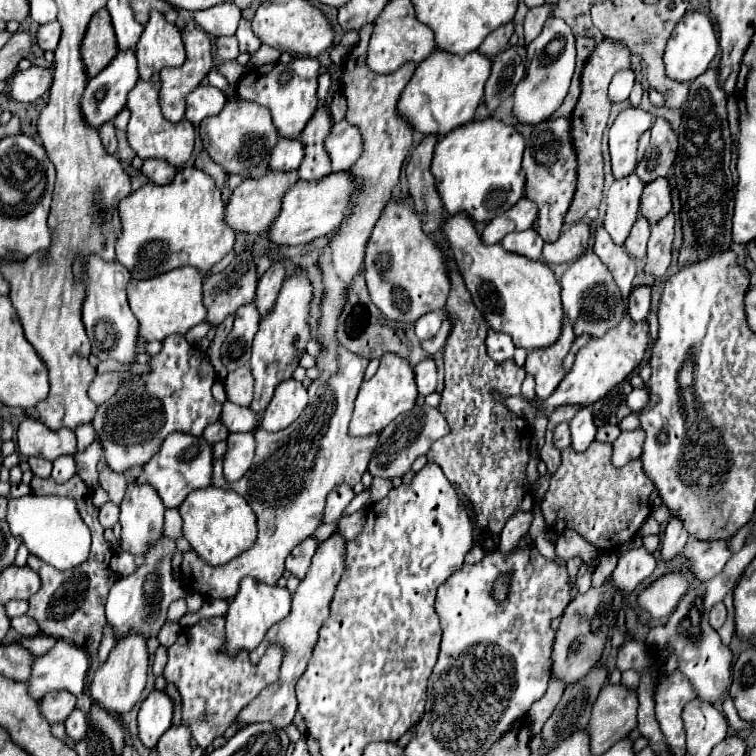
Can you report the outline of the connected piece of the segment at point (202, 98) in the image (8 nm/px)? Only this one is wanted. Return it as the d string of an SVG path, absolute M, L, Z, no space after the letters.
M203 83L197 89L193 89L187 95L187 111L185 111L185 119L191 121L193 125L199 125L201 119L219 113L225 105L225 95L221 93L221 89Z

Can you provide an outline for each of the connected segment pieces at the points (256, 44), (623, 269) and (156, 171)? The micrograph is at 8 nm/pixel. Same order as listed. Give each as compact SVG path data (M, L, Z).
M241 19L235 37L239 39L239 51L241 51L241 53L249 53L249 55L253 55L253 53L257 53L259 47L261 47L261 41L255 37L249 19Z
M599 221L595 227L595 245L593 251L603 259L603 263L609 267L609 271L615 277L615 283L619 285L623 297L629 295L629 255L623 247L615 245L605 231L603 223Z
M147 159L143 163L143 169L141 169L143 175L147 175L153 183L171 183L177 169L171 169L171 165L167 165L167 161L155 161L155 159Z

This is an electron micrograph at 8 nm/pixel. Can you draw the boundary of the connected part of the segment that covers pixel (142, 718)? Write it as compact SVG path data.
M153 691L139 709L137 725L139 725L139 739L145 747L153 749L159 737L171 727L173 719L173 703L167 693Z

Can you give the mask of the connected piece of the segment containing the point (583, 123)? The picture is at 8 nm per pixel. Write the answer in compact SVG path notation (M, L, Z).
M601 41L595 47L595 53L585 61L583 73L581 73L581 97L579 103L571 115L571 137L575 141L575 155L579 157L579 169L577 169L577 191L573 197L573 203L565 215L565 223L573 225L577 223L591 207L599 207L603 199L604 190L604 160L601 157L601 139L608 126L611 101L609 101L608 88L611 77L625 67L631 67L629 63L629 49L615 45L611 41Z

